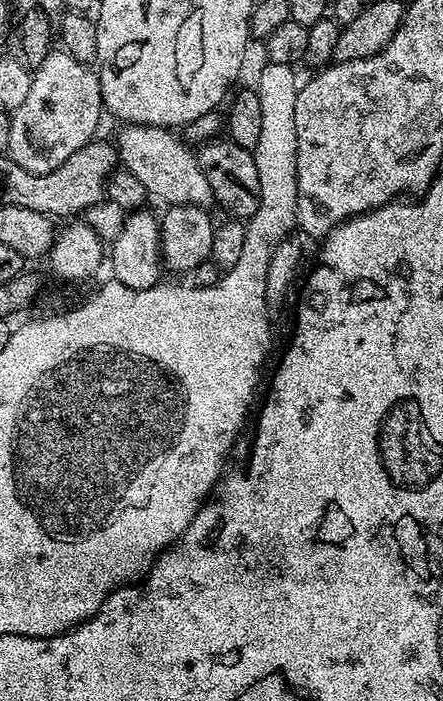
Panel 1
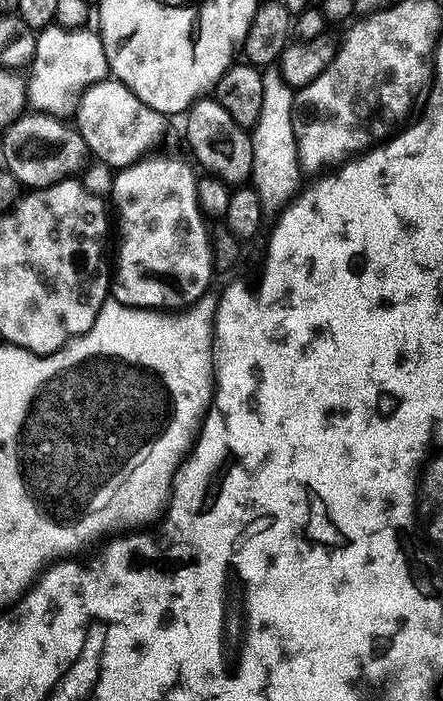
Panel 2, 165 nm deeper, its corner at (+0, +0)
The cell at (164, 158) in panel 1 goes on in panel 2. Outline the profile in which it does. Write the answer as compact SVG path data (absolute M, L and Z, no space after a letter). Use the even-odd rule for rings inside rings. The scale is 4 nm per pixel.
M109 78L90 86L80 95L80 105L74 113L74 126L82 134L89 153L97 161L106 163L113 170L129 168L145 159L164 136L170 124L164 113L146 106L118 79Z

